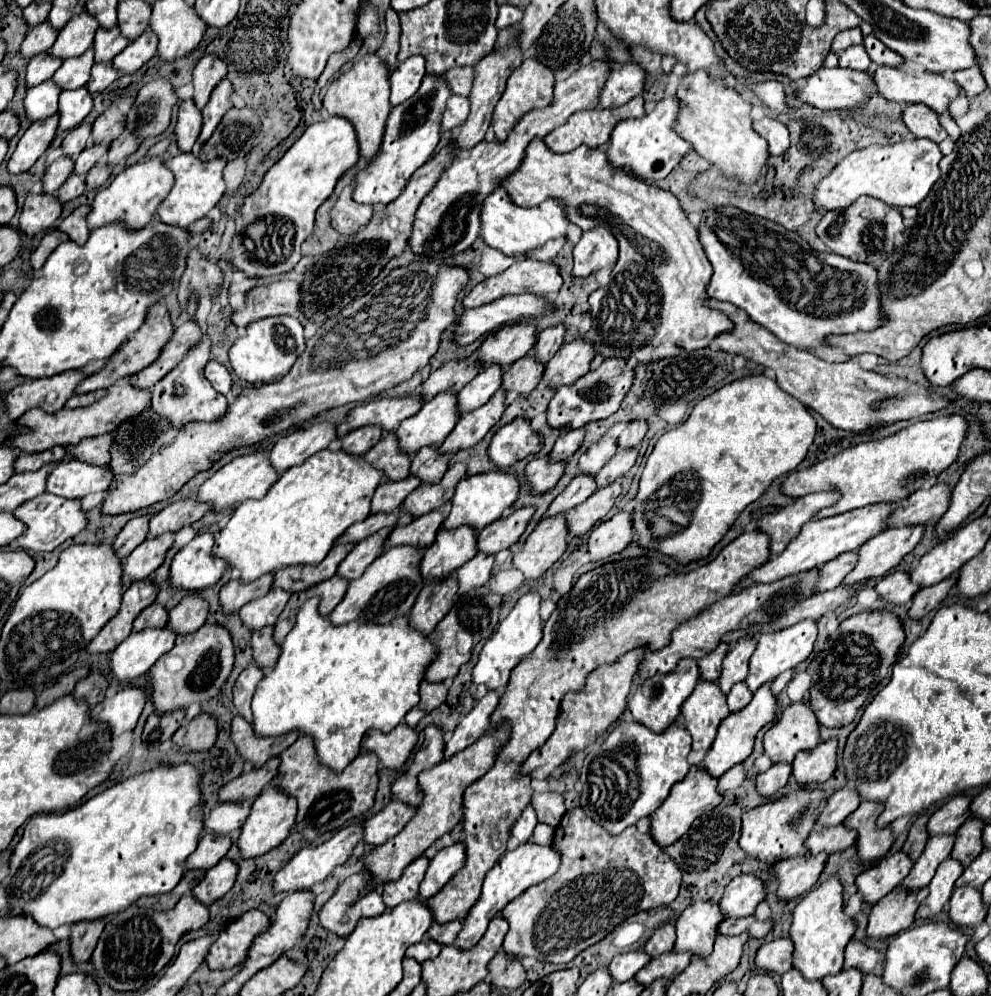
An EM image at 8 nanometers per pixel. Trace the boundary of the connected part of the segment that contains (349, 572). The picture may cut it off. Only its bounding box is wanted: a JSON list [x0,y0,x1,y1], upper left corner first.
[337,528,393,580]

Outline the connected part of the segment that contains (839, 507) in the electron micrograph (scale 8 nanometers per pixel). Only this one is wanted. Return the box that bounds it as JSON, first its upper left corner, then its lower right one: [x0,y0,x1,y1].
[781,414,969,518]

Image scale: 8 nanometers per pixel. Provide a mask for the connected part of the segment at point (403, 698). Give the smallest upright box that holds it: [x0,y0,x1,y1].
[251,598,435,774]

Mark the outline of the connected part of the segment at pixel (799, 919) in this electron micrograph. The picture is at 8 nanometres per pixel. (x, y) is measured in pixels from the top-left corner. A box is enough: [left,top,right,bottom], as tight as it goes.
[791,876,855,980]

